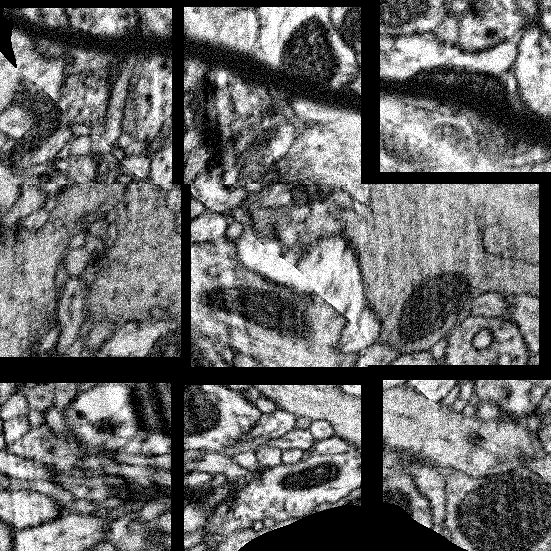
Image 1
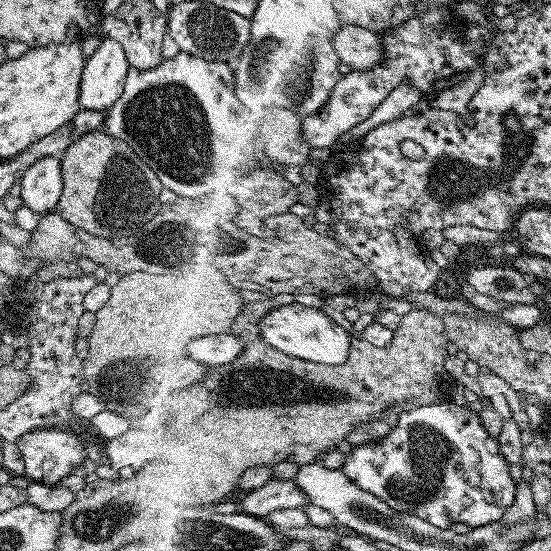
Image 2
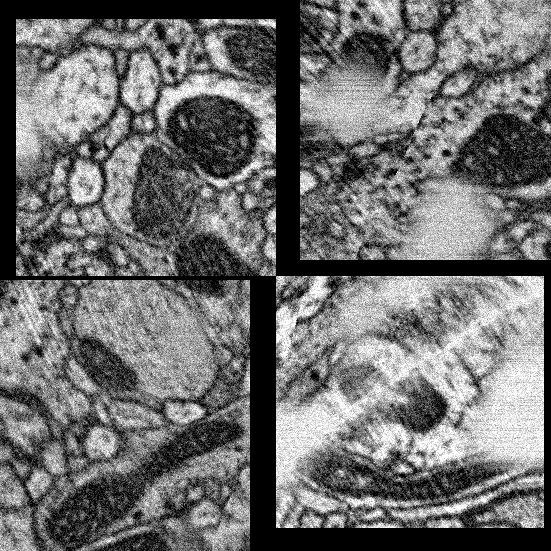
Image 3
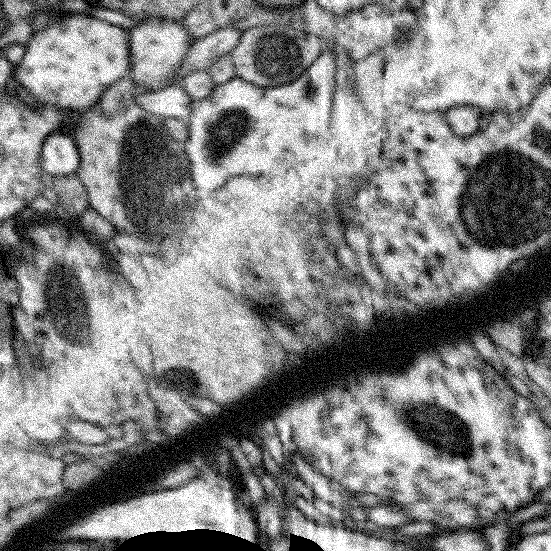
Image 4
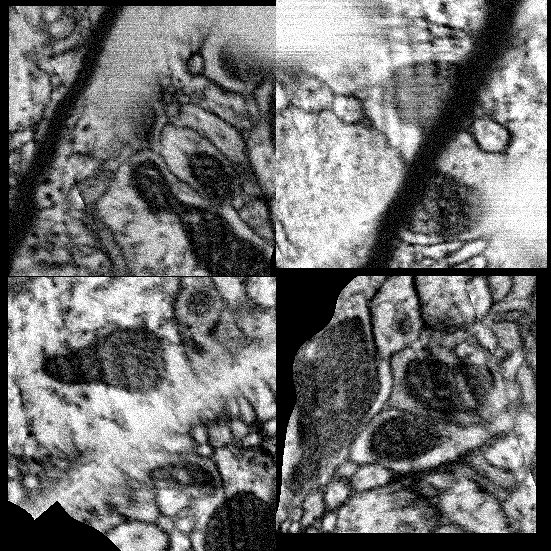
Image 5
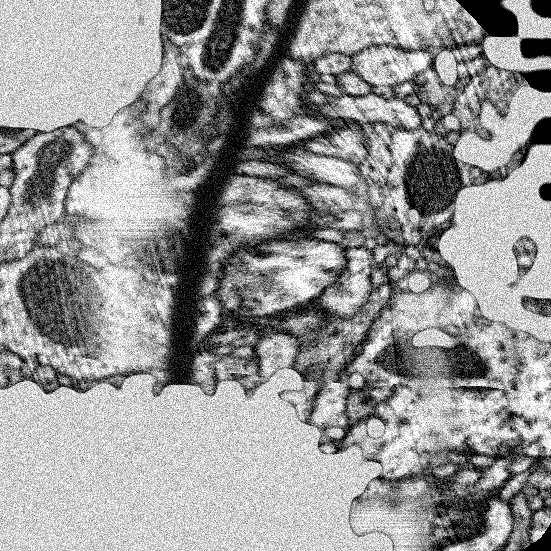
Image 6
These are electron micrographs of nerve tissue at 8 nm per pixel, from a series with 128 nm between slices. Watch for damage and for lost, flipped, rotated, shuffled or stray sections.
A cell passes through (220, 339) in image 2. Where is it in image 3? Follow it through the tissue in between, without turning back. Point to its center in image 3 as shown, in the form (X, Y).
(180, 413)

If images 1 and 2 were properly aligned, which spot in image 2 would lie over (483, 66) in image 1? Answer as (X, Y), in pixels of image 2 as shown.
(143, 82)

